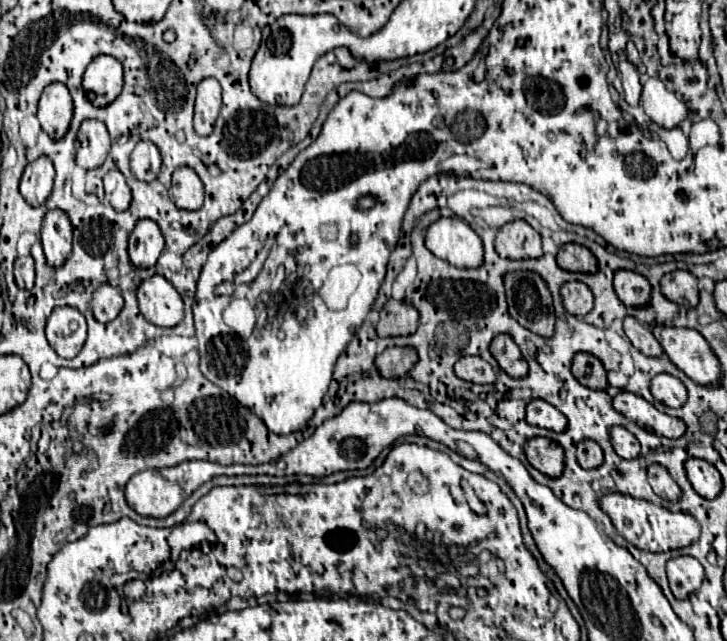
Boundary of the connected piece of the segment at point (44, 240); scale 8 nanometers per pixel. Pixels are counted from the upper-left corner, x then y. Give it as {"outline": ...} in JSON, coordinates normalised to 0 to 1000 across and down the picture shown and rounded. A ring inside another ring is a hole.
{"outline":[[[84,328],[65,331],[56,356],[56,381],[67,415],[81,418],[95,402],[98,368],[100,368],[100,353],[92,334]]]}

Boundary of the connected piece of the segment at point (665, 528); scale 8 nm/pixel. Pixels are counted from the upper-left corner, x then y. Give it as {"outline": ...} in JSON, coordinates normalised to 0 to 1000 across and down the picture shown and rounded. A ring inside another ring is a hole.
{"outline":[[[840,768],[824,777],[827,796],[840,808],[843,821],[849,824],[849,830],[868,846],[871,852],[882,855],[882,858],[893,858],[893,861],[920,861],[928,855],[942,855],[948,849],[953,849],[961,839],[961,814],[942,799],[920,799],[912,789],[901,789],[898,783],[890,780],[873,780],[862,771],[854,768]]]}

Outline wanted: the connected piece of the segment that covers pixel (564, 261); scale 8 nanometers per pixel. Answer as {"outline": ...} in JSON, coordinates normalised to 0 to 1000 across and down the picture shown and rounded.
{"outline":[[[774,381],[766,396],[766,412],[783,424],[821,424],[818,399],[799,381]]]}

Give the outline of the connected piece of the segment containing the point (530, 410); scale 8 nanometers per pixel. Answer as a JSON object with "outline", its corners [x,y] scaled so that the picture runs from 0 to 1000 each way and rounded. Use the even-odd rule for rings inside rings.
{"outline":[[[730,624],[725,630],[725,658],[741,668],[755,668],[761,674],[774,674],[780,668],[780,652],[750,624]]]}

